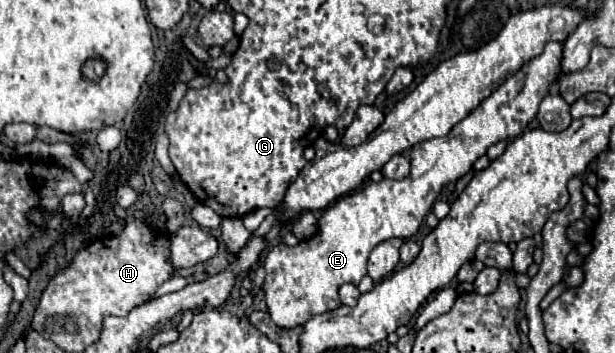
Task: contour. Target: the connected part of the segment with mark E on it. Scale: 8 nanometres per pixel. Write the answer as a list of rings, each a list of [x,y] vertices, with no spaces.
[[[547,43],[539,57],[531,59],[513,73],[491,97],[459,121],[447,137],[413,145],[411,173],[405,179],[363,183],[363,187],[337,199],[323,211],[319,219],[319,233],[313,239],[301,241],[295,247],[273,247],[263,263],[267,271],[263,285],[265,305],[273,323],[281,329],[293,329],[309,321],[313,315],[337,309],[341,305],[341,301],[337,301],[337,289],[343,283],[359,285],[359,281],[367,275],[369,253],[379,243],[393,237],[405,239],[415,235],[445,183],[457,181],[469,173],[473,163],[483,157],[493,143],[509,137],[513,139],[523,133],[529,121],[537,115],[539,103],[559,77],[561,49],[563,43]]]

